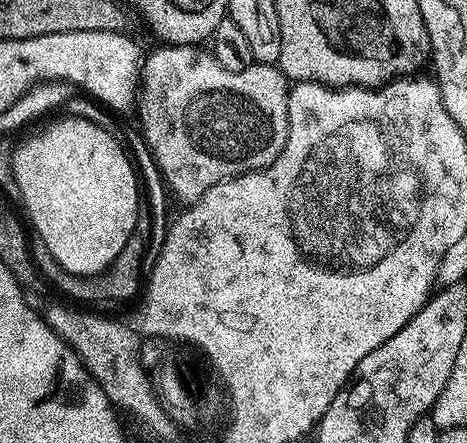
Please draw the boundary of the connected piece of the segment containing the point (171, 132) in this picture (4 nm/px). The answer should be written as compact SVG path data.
M164 44L159 48L161 50L143 59L138 85L138 110L140 106L140 126L152 149L152 158L178 201L183 204L200 202L210 187L223 178L264 170L280 155L288 135L290 82L279 65L253 64L242 72L230 72L230 68L218 64L215 54L199 45Z

